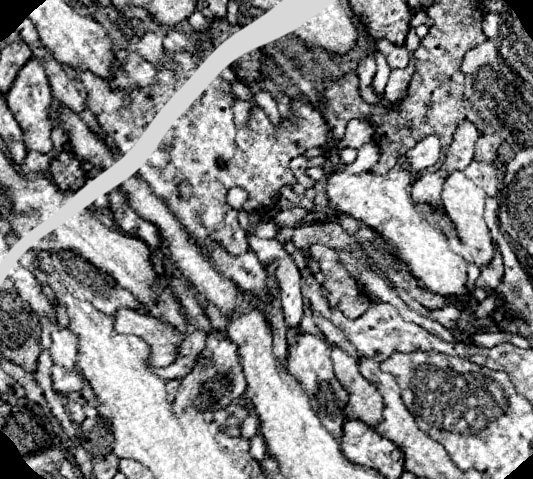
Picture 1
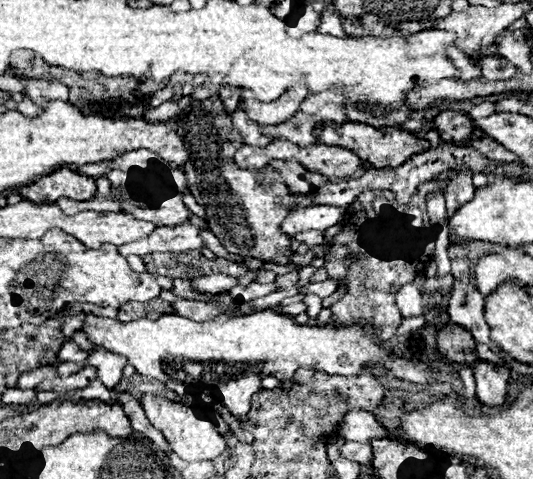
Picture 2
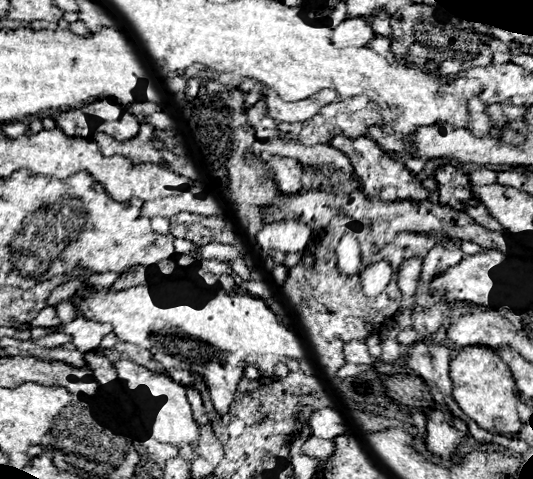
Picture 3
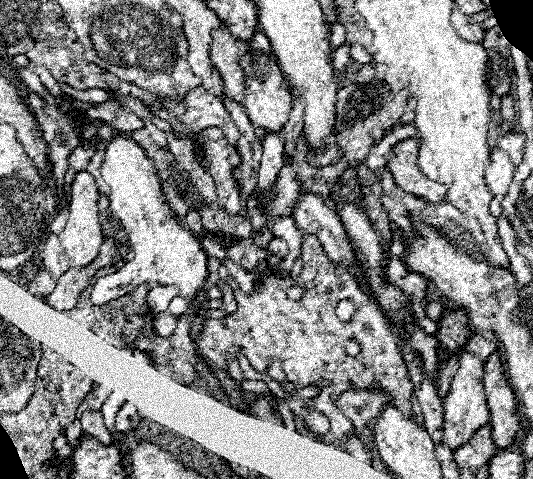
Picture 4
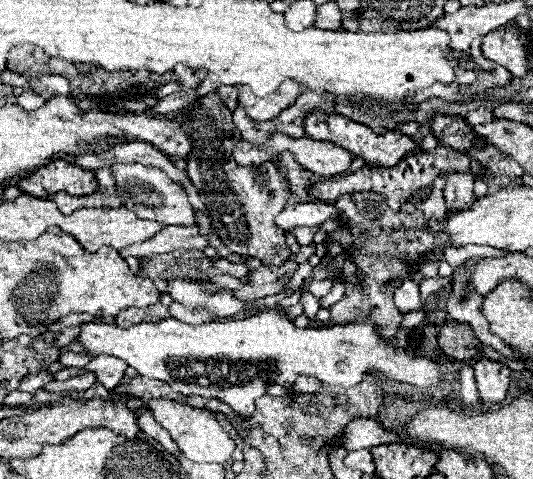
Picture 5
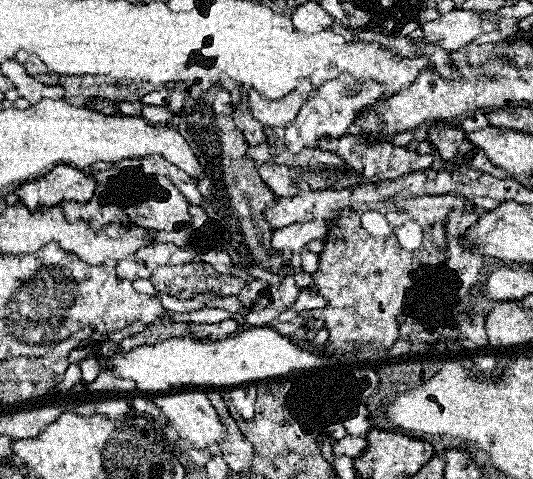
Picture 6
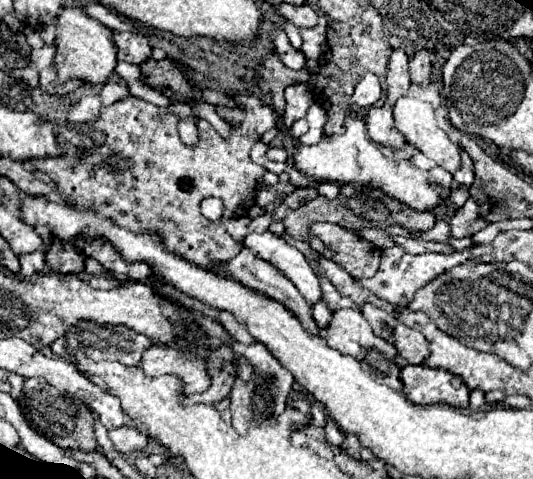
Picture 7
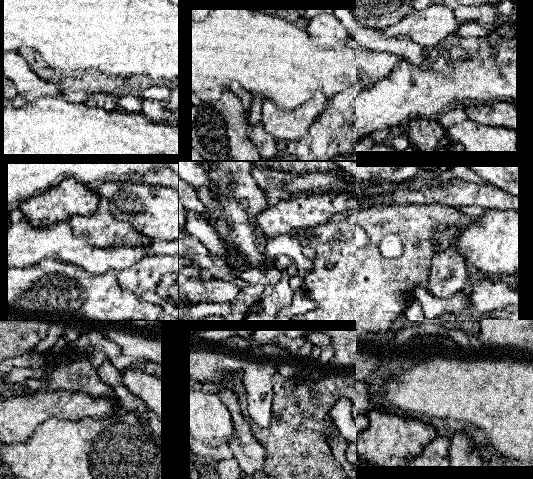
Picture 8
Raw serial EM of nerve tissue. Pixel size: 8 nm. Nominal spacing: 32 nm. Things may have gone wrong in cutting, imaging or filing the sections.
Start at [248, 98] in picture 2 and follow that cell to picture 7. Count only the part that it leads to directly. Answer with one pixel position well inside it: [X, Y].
[159, 359]

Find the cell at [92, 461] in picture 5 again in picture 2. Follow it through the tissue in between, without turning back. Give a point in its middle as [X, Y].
[90, 470]

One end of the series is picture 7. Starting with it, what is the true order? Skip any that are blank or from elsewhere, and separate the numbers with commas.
7, 1, 4, 8, 6, 3, 2, 5

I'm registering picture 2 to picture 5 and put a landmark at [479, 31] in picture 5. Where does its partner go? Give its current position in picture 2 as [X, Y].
[489, 31]

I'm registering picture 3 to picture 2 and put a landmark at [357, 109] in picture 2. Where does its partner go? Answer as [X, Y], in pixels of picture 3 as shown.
[373, 127]

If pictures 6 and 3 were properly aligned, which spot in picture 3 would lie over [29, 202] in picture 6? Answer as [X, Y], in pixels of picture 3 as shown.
[66, 130]

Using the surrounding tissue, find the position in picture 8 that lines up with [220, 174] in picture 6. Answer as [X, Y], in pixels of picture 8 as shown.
[218, 180]

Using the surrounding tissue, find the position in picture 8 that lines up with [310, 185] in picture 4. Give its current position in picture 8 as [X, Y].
[247, 212]

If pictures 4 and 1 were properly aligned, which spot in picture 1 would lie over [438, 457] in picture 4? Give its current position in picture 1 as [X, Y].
[44, 45]

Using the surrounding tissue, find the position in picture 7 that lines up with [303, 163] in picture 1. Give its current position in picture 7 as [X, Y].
[262, 151]

